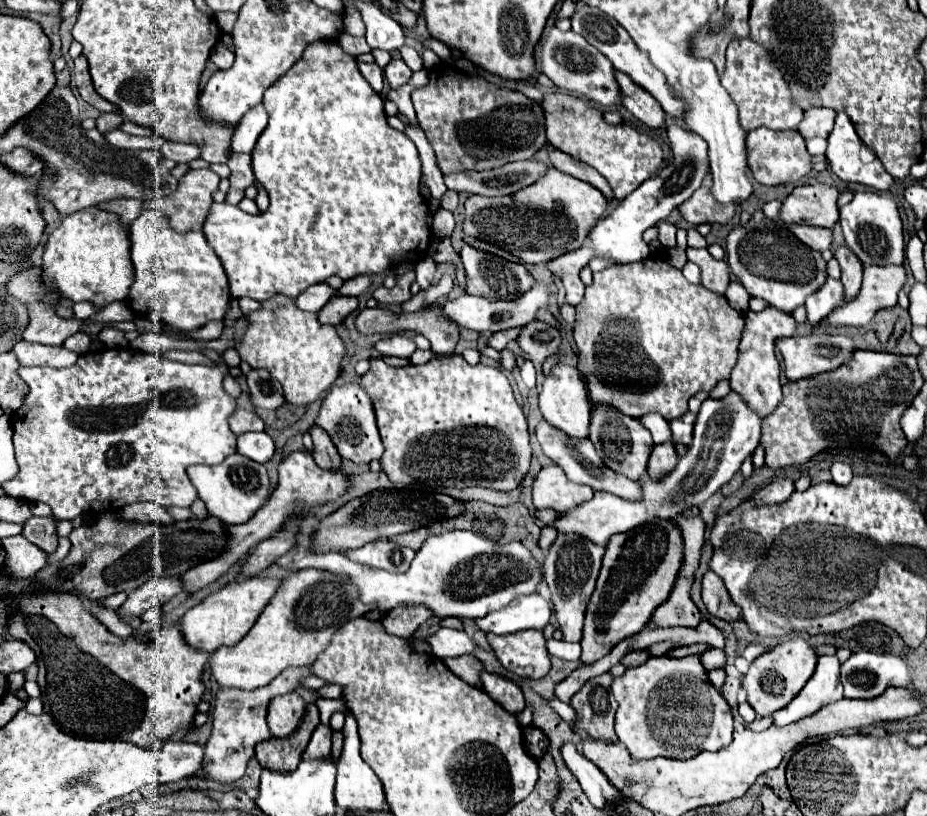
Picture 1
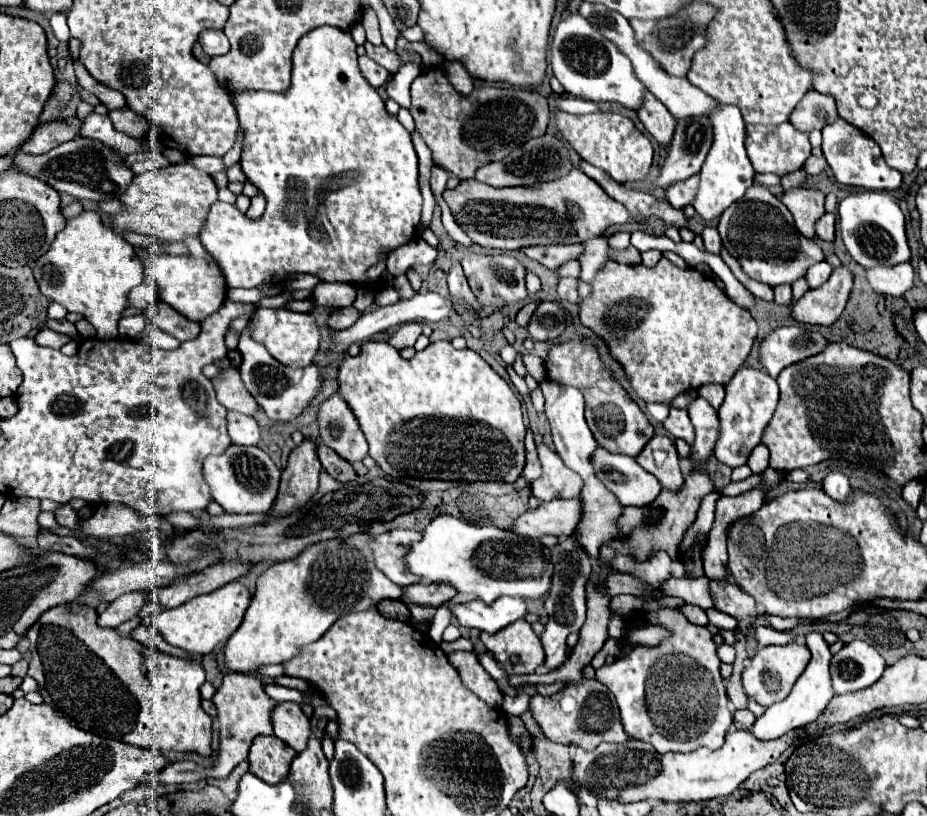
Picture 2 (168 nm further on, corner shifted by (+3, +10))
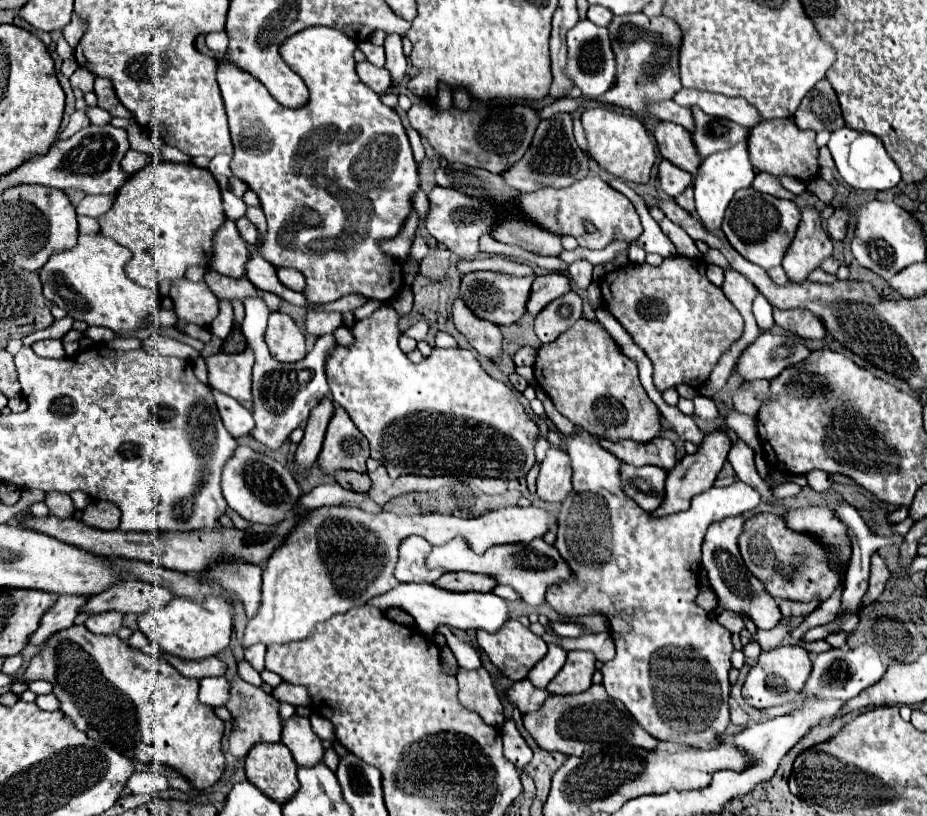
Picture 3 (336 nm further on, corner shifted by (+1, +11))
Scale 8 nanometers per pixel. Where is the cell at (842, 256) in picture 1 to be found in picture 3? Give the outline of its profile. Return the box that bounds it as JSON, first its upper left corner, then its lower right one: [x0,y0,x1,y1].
[773,308,827,338]

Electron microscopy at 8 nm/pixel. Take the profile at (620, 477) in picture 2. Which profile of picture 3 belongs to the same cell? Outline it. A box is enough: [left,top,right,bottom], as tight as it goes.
[619,462,665,512]

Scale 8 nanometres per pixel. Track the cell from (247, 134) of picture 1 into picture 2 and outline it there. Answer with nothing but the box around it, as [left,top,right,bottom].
[223,131,243,169]

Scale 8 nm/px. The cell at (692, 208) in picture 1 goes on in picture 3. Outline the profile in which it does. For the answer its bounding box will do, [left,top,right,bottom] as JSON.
[659,160,693,198]

